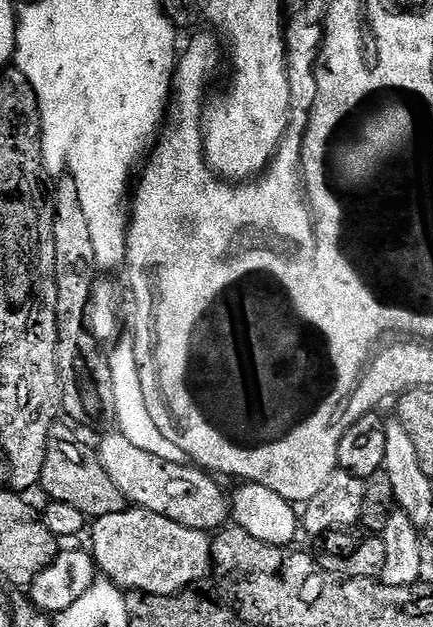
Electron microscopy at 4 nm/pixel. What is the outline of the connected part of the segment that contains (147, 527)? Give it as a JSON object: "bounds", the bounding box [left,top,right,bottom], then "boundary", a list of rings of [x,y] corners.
{"bounds":[91,507,213,597],"boundary":[[[126,507],[123,511],[119,511],[115,515],[103,515],[96,518],[91,525],[91,533],[93,529],[93,549],[91,548],[91,556],[100,572],[104,574],[108,580],[112,581],[118,589],[122,591],[132,591],[135,593],[150,593],[156,597],[170,597],[176,593],[181,593],[184,589],[196,586],[196,581],[201,581],[211,573],[213,563],[213,543],[209,533],[204,533],[198,529],[188,529],[183,527],[183,523],[175,523],[175,519],[167,519],[163,515],[155,515],[146,509],[138,509],[136,507]]]}

